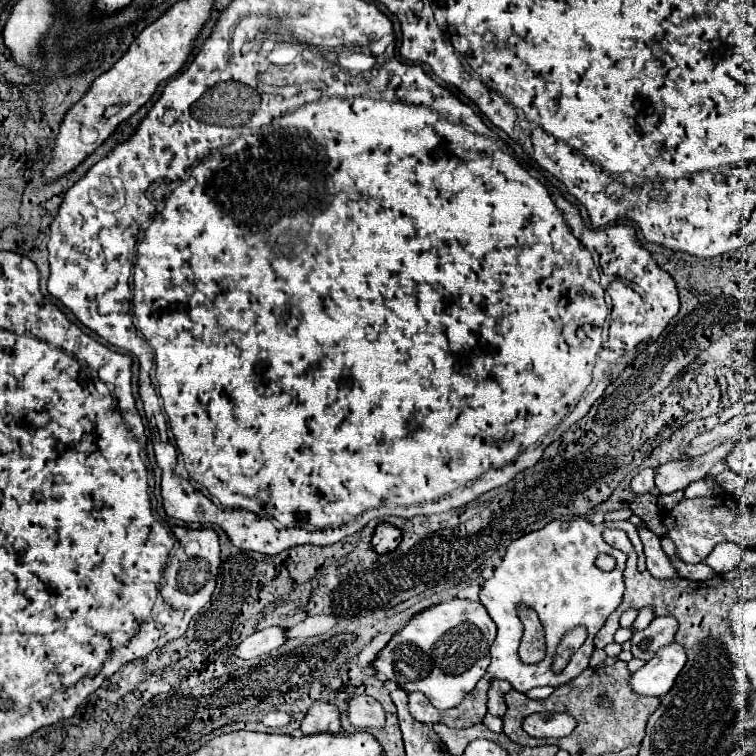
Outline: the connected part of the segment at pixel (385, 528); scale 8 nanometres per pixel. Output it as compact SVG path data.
M379 523L373 535L373 549L381 555L381 553L389 553L393 549L397 549L397 545L401 543L401 531L391 525L391 523Z

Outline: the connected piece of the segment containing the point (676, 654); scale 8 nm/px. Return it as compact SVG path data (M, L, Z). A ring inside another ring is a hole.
M677 641L665 645L661 651L657 651L657 655L649 663L645 663L643 669L633 673L631 677L633 691L641 695L657 695L657 697L665 695L673 687L685 661L687 661L687 653L683 645L679 645Z

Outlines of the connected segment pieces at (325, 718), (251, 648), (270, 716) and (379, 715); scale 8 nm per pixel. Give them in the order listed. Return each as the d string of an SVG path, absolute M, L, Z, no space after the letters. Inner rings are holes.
M315 701L301 723L301 731L305 735L327 733L335 729L341 729L341 711L337 705L323 703L323 701Z
M267 627L255 631L253 635L245 637L235 649L233 655L239 659L255 659L263 653L269 653L285 643L285 629L283 627Z
M267 713L265 717L263 717L263 725L265 727L271 727L271 729L281 729L281 727L285 727L287 723L291 721L291 717L287 715L287 713Z
M367 695L353 697L349 701L349 721L359 729L373 729L383 727L385 723L385 711L379 701Z

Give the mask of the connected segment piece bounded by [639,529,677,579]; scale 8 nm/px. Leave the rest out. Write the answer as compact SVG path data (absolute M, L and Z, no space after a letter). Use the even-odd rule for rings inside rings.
M641 529L641 531L639 531L639 537L641 537L643 545L645 545L647 569L649 569L655 577L659 577L659 579L677 577L677 573L675 573L675 569L671 567L667 555L665 555L663 549L661 549L661 543L659 543L661 539L659 539L655 533L651 533L649 529Z

